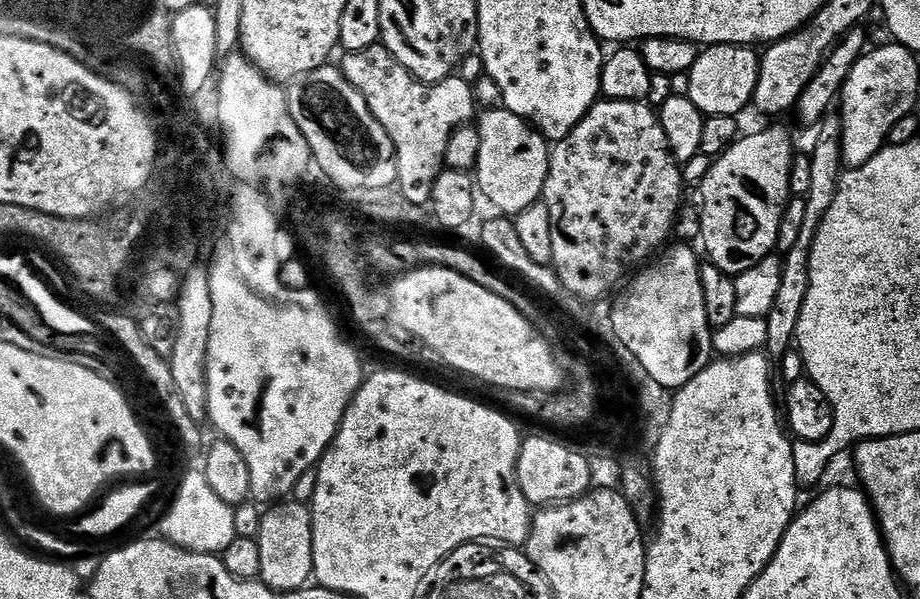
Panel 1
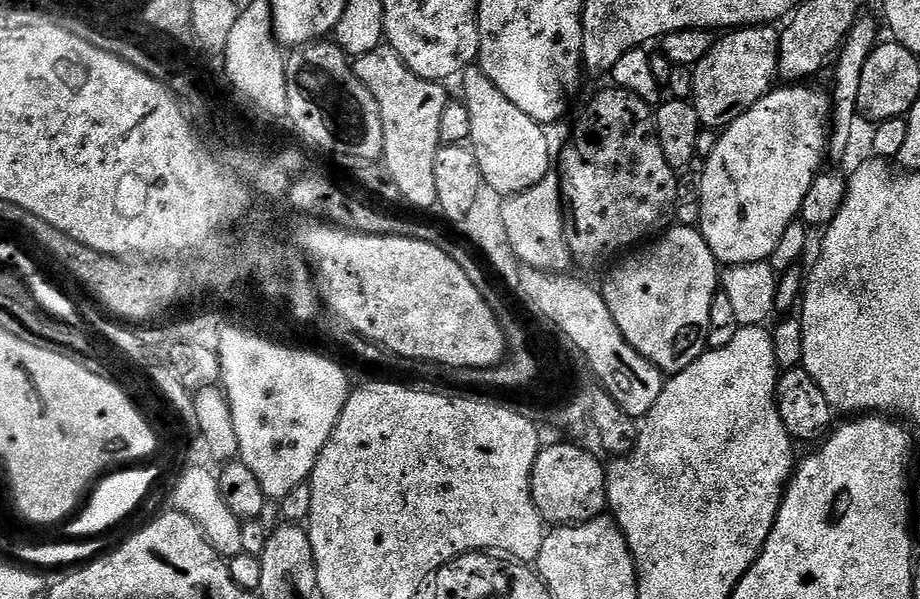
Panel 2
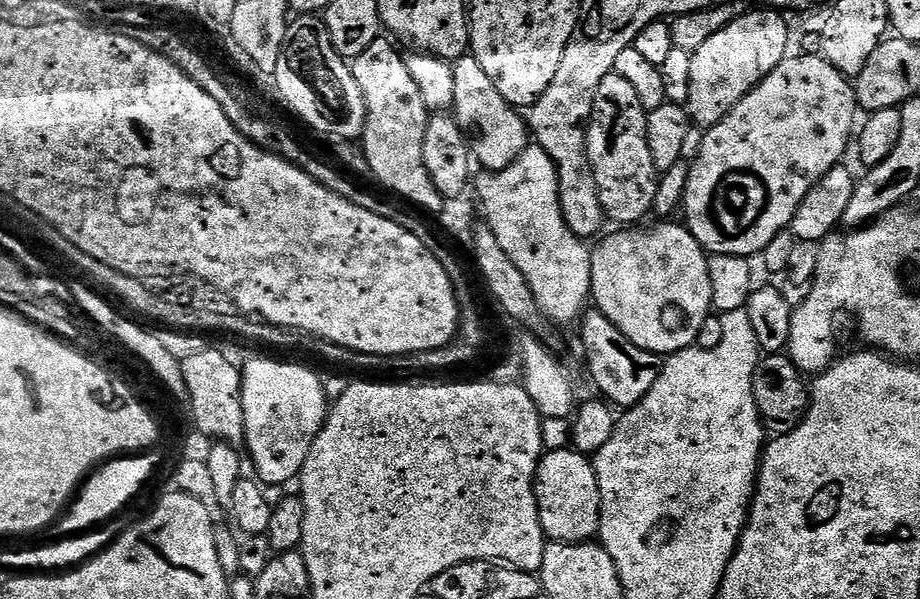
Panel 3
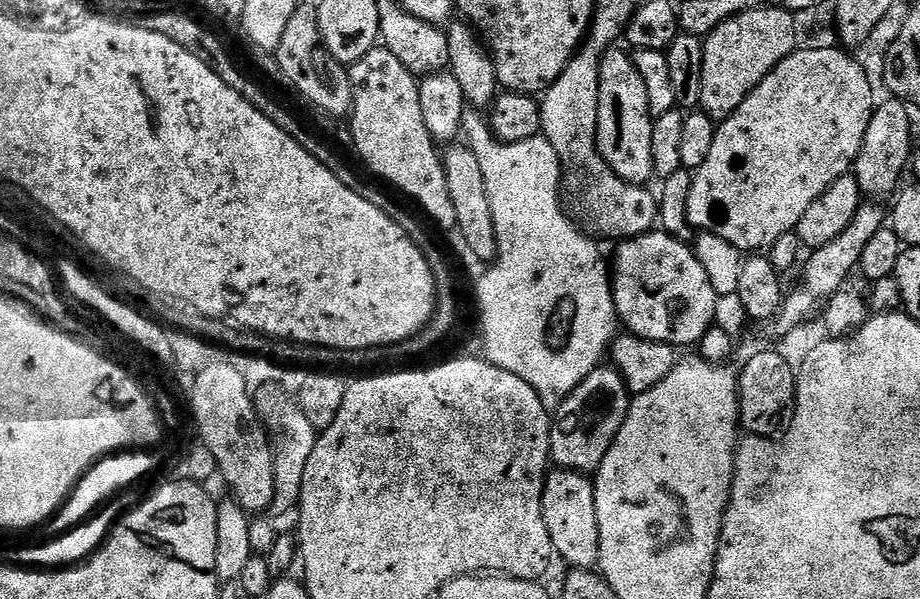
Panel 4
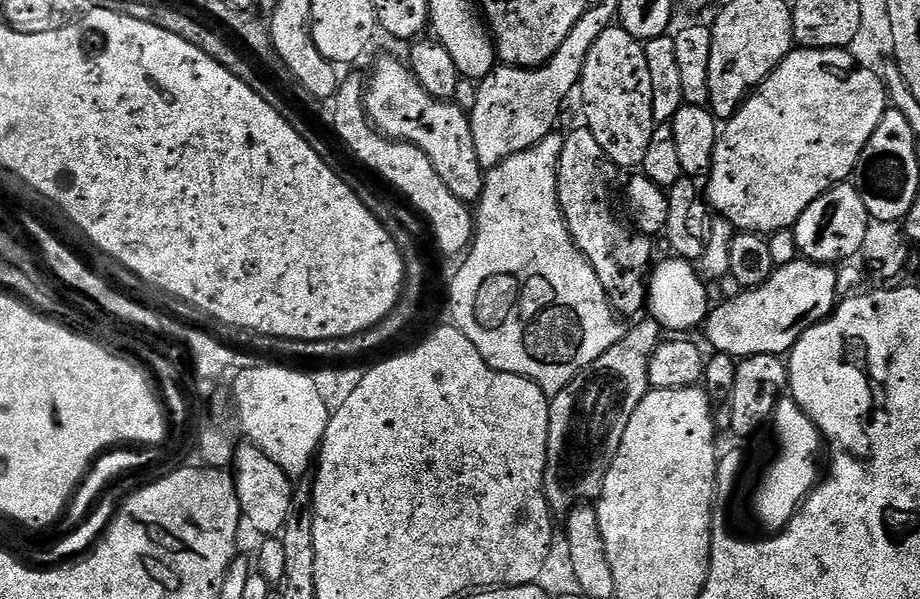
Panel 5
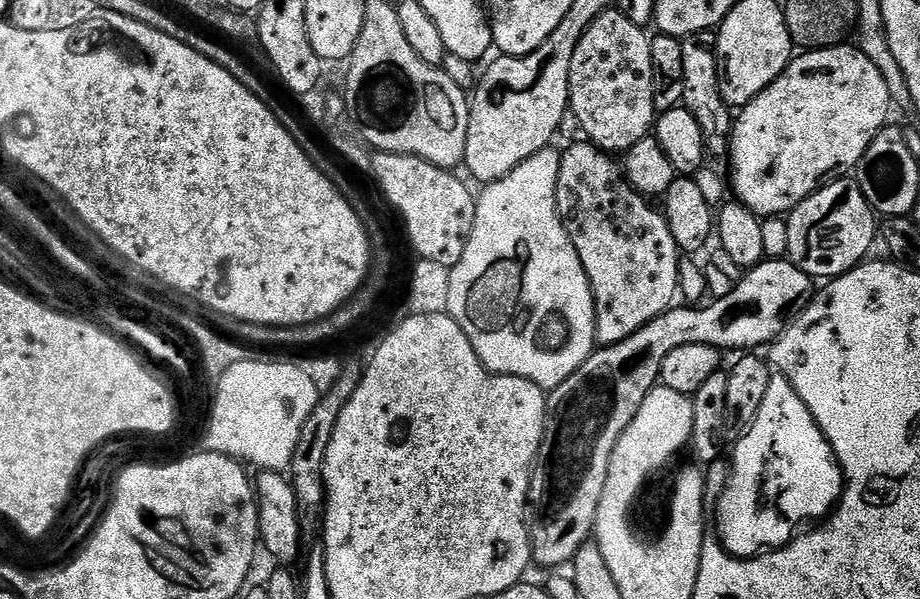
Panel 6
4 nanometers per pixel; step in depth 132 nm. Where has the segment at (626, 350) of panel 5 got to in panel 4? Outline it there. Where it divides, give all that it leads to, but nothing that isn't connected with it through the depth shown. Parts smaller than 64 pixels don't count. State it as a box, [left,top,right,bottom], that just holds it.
[551,366,630,473]

